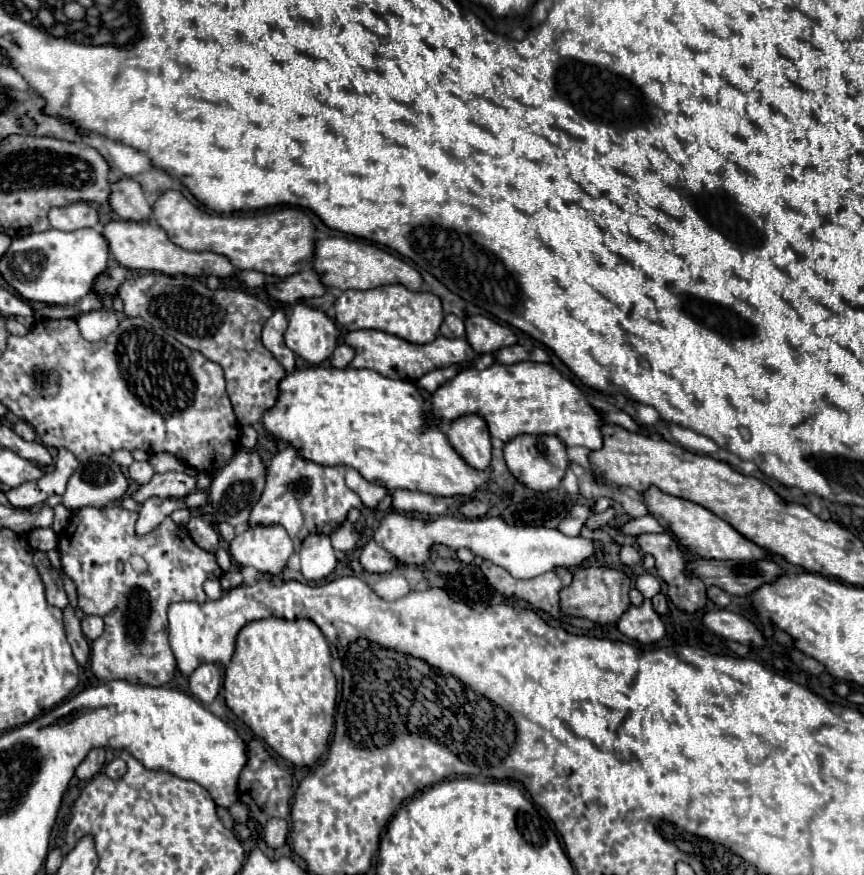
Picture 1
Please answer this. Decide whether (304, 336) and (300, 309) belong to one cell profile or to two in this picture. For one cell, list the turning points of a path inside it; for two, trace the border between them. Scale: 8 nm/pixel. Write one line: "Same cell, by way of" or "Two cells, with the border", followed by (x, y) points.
Same cell, by way of (301, 323)

